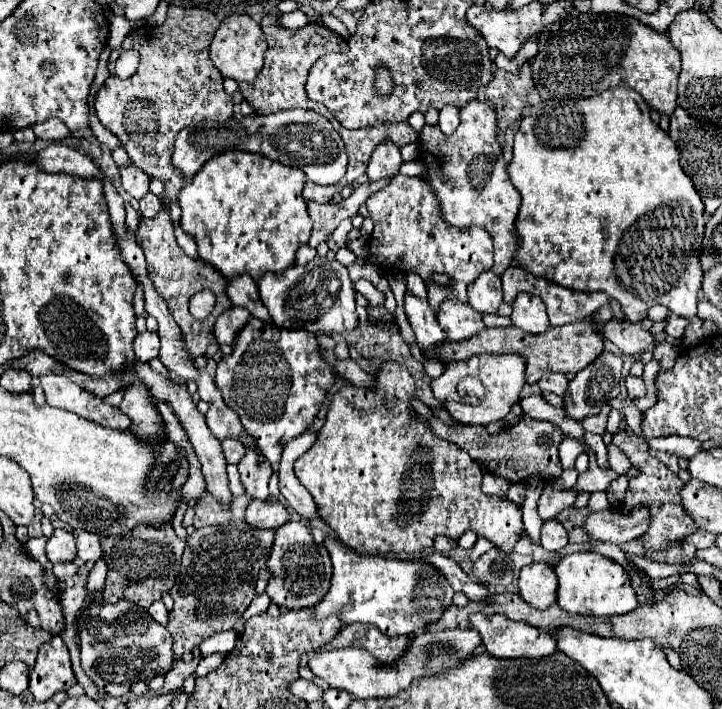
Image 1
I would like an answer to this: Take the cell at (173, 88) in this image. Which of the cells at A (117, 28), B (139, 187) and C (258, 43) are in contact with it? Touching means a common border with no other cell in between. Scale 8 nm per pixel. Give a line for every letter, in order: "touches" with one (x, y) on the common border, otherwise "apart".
A: touches (125, 37)
B: touches (141, 170)
C: touches (209, 53)

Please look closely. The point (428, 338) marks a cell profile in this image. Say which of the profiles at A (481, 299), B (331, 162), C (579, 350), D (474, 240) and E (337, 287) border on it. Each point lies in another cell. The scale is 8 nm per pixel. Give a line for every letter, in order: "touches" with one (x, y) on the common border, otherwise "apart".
A: apart
B: apart
C: touches (437, 345)
D: touches (430, 306)
E: apart

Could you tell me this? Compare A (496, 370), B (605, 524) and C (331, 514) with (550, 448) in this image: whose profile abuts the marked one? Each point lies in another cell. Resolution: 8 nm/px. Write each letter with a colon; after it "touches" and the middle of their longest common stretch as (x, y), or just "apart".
A: touches (471, 425)
B: apart
C: touches (454, 443)

